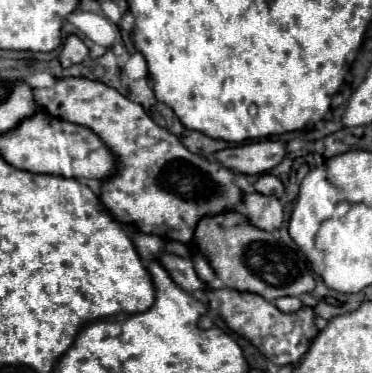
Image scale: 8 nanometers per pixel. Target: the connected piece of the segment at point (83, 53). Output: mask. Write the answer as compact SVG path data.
M68 36L66 44L62 48L62 54L60 54L60 64L64 68L68 68L72 64L80 64L86 56L88 56L86 44L78 36Z

